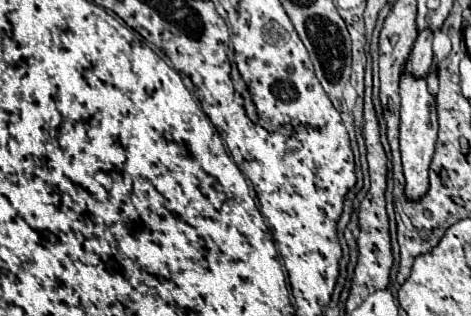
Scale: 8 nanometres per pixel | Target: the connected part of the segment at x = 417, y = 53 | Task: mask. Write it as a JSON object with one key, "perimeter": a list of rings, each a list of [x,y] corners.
{"perimeter":[[[431,29],[421,31],[417,41],[415,41],[415,45],[413,45],[411,61],[409,61],[411,73],[415,77],[425,77],[429,73],[429,67],[431,67],[431,61],[433,61],[431,43],[433,43],[433,31]]]}

